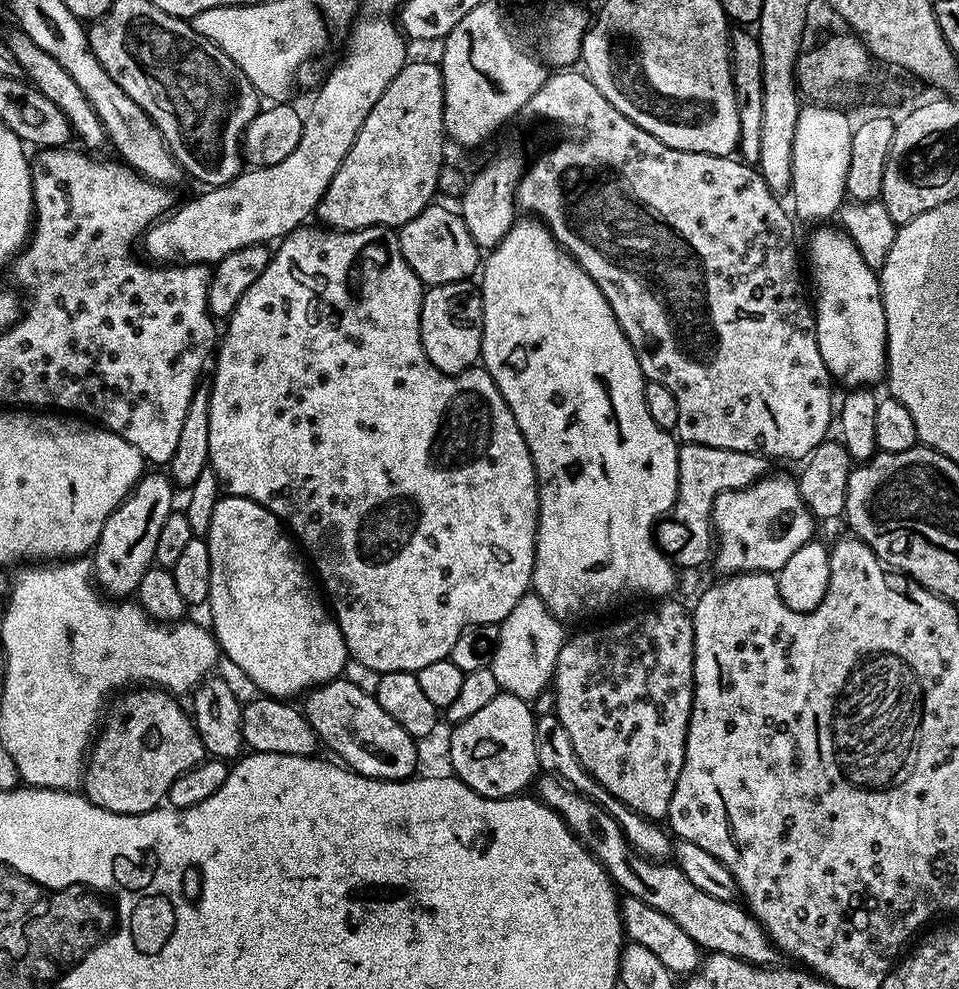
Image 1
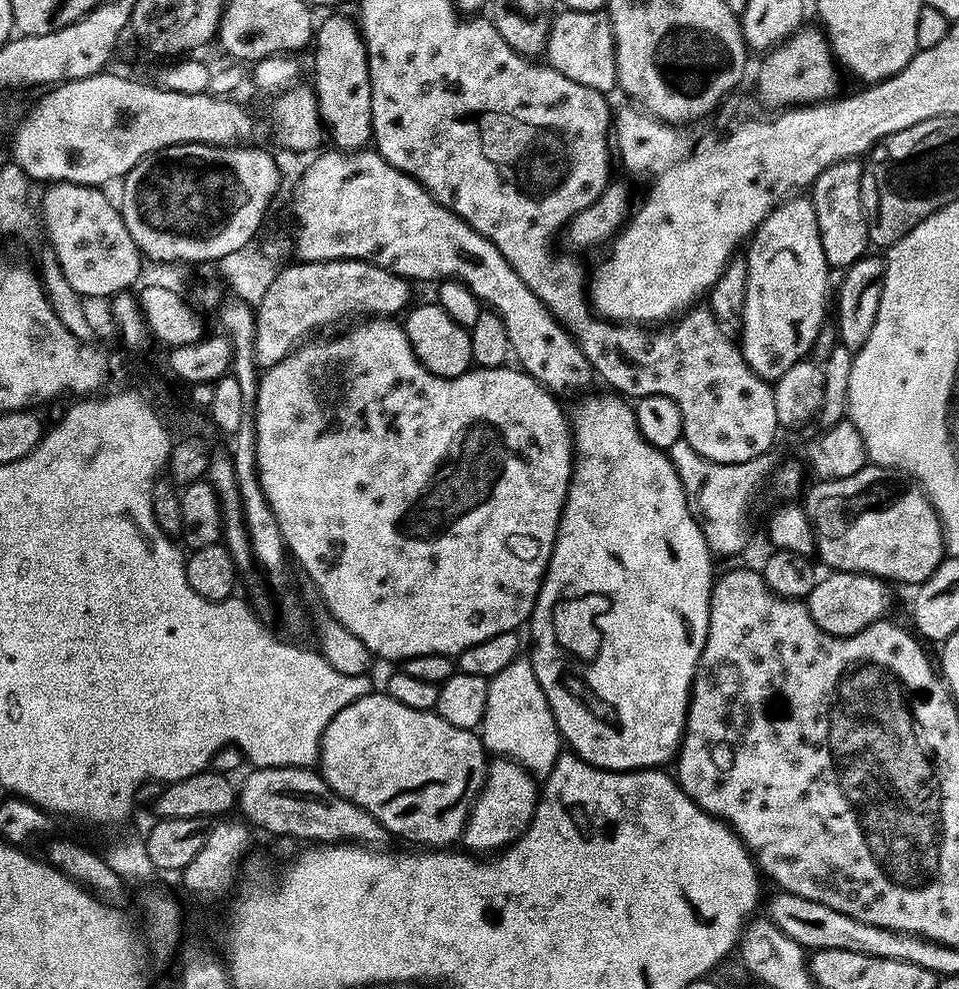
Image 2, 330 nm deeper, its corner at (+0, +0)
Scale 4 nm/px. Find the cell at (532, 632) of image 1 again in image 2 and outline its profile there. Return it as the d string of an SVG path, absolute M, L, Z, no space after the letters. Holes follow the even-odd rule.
M518 658L488 681L486 714L482 718L478 735L485 749L497 757L521 764L533 778L543 778L554 770L556 759L562 754L560 731L554 722L550 702L538 686L531 659Z

